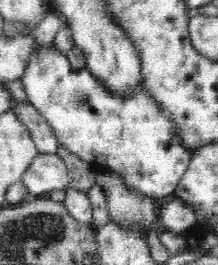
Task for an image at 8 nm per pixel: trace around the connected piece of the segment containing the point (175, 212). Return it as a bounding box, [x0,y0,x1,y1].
[157,199,199,235]

